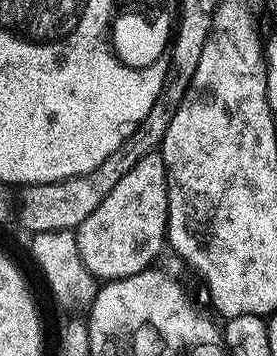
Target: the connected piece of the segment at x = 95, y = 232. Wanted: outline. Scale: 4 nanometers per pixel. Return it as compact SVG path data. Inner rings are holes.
M159 152L147 153L122 179L118 179L114 189L98 203L98 209L94 211L80 228L75 230L76 246L80 252L82 263L92 276L103 279L105 282L117 281L120 277L133 277L136 273L143 273L148 265L160 252L166 249L166 234L168 232L168 168L160 158Z

